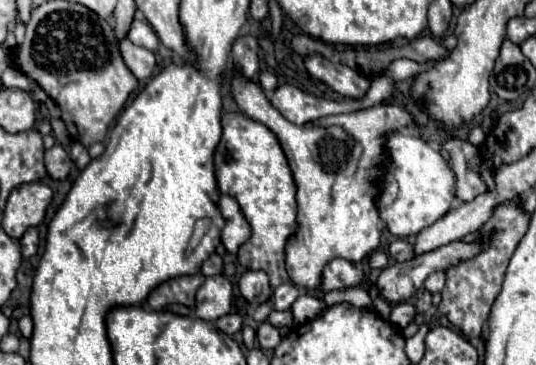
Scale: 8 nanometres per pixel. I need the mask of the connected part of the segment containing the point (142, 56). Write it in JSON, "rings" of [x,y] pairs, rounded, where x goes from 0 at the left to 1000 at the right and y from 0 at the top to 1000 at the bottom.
{"rings":[[[237,101],[222,107],[222,123],[226,123],[229,167],[248,195],[248,205],[256,216],[263,216],[263,222],[278,216],[282,200],[285,200],[285,184],[289,184],[289,151],[285,151],[285,140],[267,134],[259,123],[248,123]]]}

